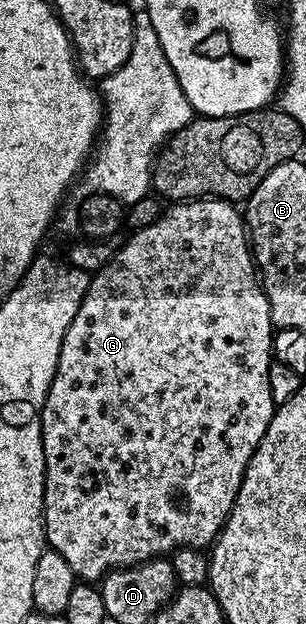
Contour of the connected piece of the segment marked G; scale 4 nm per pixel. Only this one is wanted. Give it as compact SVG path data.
M192 199L182 203L175 203L166 210L165 215L161 216L158 221L151 226L145 226L144 229L136 229L131 233L132 237L124 245L120 244L116 248L114 257L111 262L98 273L91 277L91 285L87 288L87 293L83 296L81 307L77 315L73 315L73 323L69 323L69 331L65 331L65 339L61 343L61 355L57 363L57 371L53 375L53 383L47 392L47 398L43 404L43 454L45 455L45 479L43 480L43 532L45 534L46 544L69 567L73 567L76 578L83 583L99 583L111 572L112 569L126 569L129 565L140 565L142 561L150 561L158 558L160 555L170 555L176 549L202 549L206 550L214 542L219 533L223 530L223 525L227 522L227 516L231 513L233 503L237 499L237 491L243 482L245 467L249 459L253 459L253 451L261 443L269 423L273 419L277 408L277 402L273 395L269 395L269 367L273 363L273 326L271 324L271 312L267 296L263 293L263 286L257 276L257 266L255 258L251 255L251 246L249 244L249 234L245 224L245 217L242 212L239 213L234 204L222 199Z

